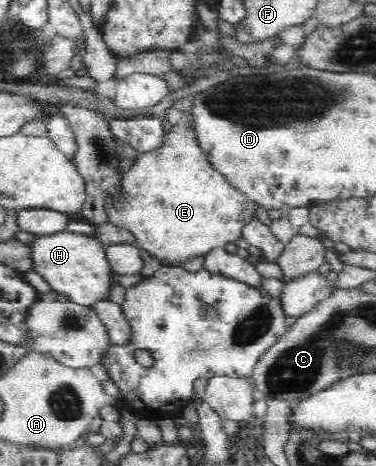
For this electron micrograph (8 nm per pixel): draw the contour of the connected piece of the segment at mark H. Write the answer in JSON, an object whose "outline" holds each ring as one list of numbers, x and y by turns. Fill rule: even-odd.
{"outline":[[70,230,58,234,36,236,31,244,35,271,49,283,52,290,65,294,69,302,93,307,98,302,110,302,110,290,118,275,110,264,107,245,96,237]]}

